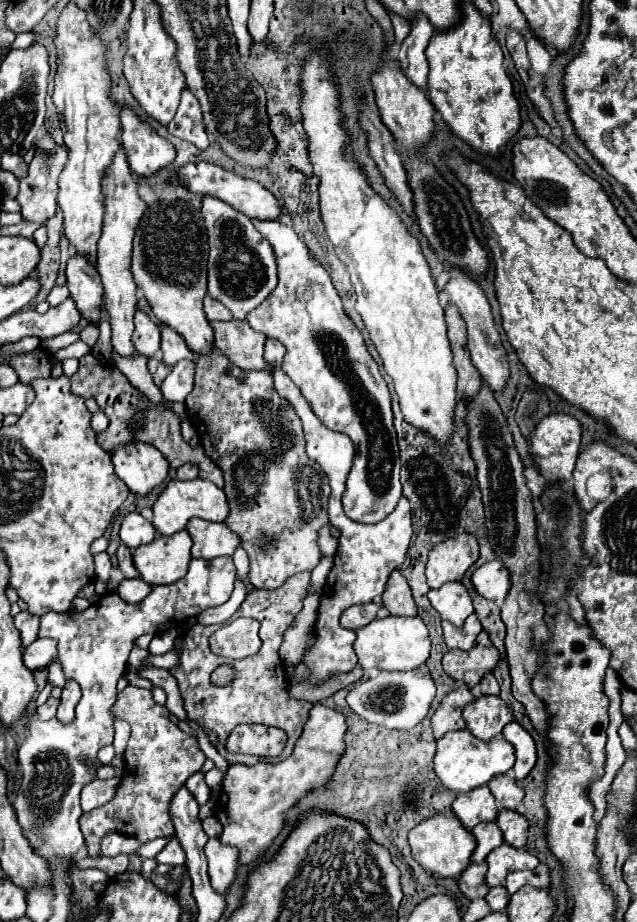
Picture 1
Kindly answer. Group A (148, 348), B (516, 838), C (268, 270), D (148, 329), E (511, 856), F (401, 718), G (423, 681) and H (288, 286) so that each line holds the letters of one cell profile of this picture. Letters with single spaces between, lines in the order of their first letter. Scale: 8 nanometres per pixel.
A D
B
C
E
F G
H

